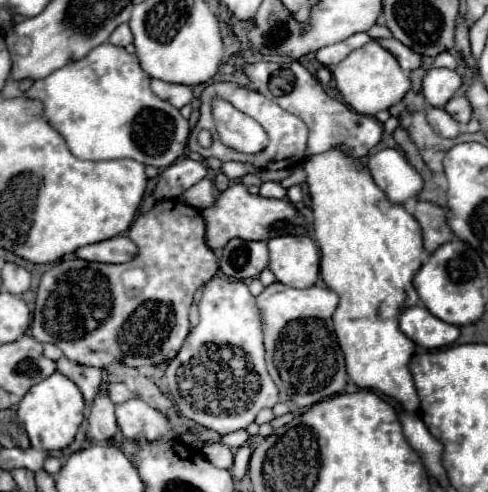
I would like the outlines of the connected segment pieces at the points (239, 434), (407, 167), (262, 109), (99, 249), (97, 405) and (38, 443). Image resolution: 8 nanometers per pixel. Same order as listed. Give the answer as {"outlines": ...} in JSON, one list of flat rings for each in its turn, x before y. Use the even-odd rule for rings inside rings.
{"outlines":[[[234,431,234,433,228,433,222,441,228,445,228,447,242,447,246,441,248,441,248,433,246,431]],[[382,149,366,159,376,185,386,193,388,201,394,205,404,205,410,197,416,197,424,181,420,173,406,161,398,149]],[[212,83,212,85,208,85,208,87,202,91,202,95,200,95,200,119,198,119,196,127,190,131,188,149,200,153,204,159,206,159,206,157,216,157,216,159,220,159,222,163,224,163,224,161,238,161,238,163,250,163,250,165,254,165,258,171,264,171,264,169,268,169,268,171,278,171,278,169,290,169,290,167,294,167,294,165,302,159,304,149,306,149,306,139,308,139,308,127,306,127,306,123,304,123,302,119,298,119,296,115,284,111,280,105,276,105,276,103,270,101,270,99,266,99,266,97,260,95,258,91,248,89,248,87,240,87,240,85,236,85,236,83],[214,95,230,101,236,109,240,109,240,111,244,111,246,115,254,117,254,119,266,129,266,133,268,133,268,137,270,137,270,143,268,143,268,147,266,147,264,151,254,153,254,155,244,155,244,153,238,153,238,151,226,147,224,143,220,143,218,133,216,133,216,129,214,129,212,113,210,113,210,103,212,103,212,97,214,97],[202,129,208,129,208,131,212,133,212,145,210,145,208,149,202,149,202,147,196,143,196,135,198,135,198,131,202,131]],[[116,235,112,239,80,247,76,257,98,263,128,263,136,257,136,243,128,235]],[[104,391,96,397,86,423,88,423,86,441,90,441,90,443,110,441,114,437,114,433,118,431,116,415,114,415,114,403,110,401,110,397]],[[56,371,48,379,34,385,22,397,22,401,18,405,18,419,24,423,26,433,30,437,30,445,34,449,46,449,46,451,64,449,74,441,74,437,84,421,82,393,74,381,70,381,68,377,64,377,62,373]]]}

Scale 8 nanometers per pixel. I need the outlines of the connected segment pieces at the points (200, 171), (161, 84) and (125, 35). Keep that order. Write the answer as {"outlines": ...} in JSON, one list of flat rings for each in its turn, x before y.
{"outlines":[[[178,159,172,165,168,165,156,181,154,187,154,199,156,201,166,201,166,199,176,199,182,195,186,189,196,185,200,179,208,175,208,167,202,161,192,161,192,159]],[[152,79,152,91,160,99,172,103,176,109,180,109,192,101,192,87,188,87,188,85,174,85,174,83,166,83,160,79]],[[124,23,124,25,118,25,116,29,114,29,114,33,112,33,112,37,108,39,112,45,120,45,120,47,126,47,126,45,130,45,132,43,132,31,130,31,130,27,128,27,128,23]]]}

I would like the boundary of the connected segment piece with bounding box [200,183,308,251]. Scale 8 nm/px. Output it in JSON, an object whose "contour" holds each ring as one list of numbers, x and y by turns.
{"contour":[[242,183,230,185,216,197,214,205,202,209,200,213,206,221,206,243,212,251,222,249,232,237,240,237,244,241,266,241,280,235,306,235,308,231,308,221,290,201,250,195]]}

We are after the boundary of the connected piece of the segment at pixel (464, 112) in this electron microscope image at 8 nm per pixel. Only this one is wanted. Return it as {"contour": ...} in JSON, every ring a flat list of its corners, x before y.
{"contour":[[456,95,456,97,452,97,452,99,446,103,444,109,446,109,458,123,462,123,462,125,466,125,466,123,470,121,470,117,472,117,470,101,468,101,464,95]]}

